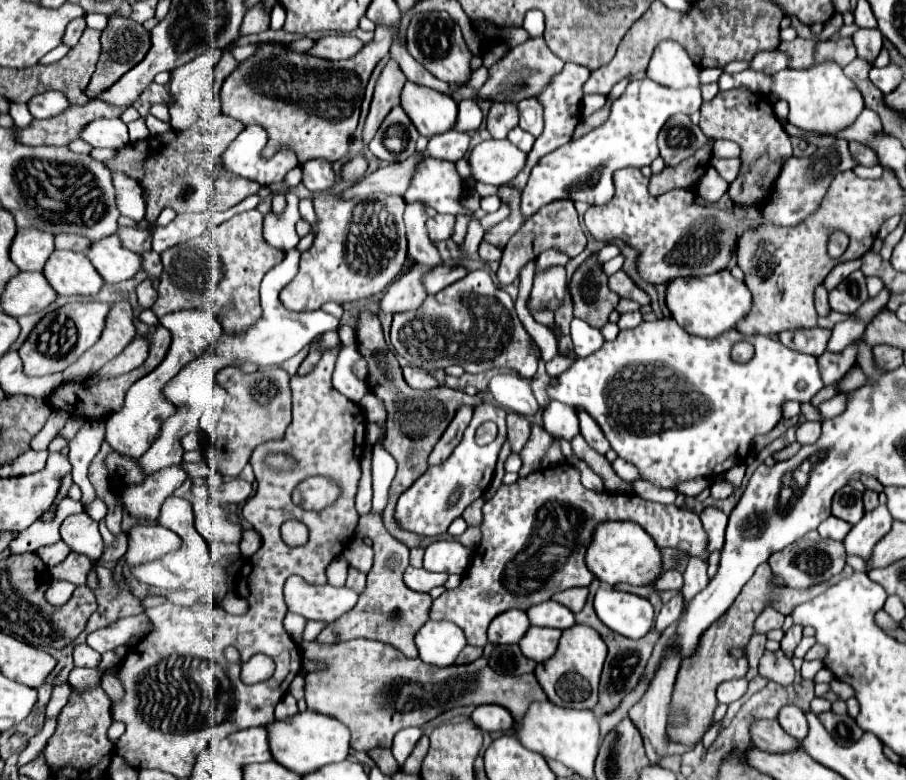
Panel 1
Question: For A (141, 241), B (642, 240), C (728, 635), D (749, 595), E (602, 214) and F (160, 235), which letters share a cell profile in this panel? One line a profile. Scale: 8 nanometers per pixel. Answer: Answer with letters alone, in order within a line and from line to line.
A
B E
C D
F

